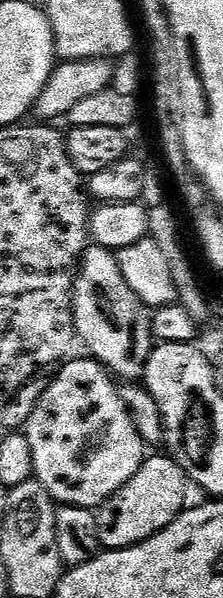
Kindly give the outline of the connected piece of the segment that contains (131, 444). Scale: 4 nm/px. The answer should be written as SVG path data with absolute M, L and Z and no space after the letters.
M71 360L59 369L61 372L56 377L51 377L46 394L42 394L34 414L30 414L26 435L34 458L35 479L52 495L57 505L96 510L138 474L146 459L146 445L120 396L113 373L98 360Z

